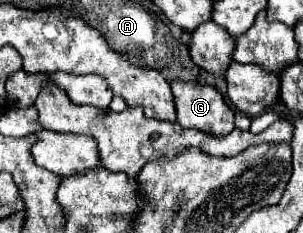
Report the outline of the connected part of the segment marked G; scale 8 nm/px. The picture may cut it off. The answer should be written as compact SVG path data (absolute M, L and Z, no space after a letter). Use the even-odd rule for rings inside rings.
M172 82L178 124L198 128L210 136L226 136L234 130L234 112L212 86Z

